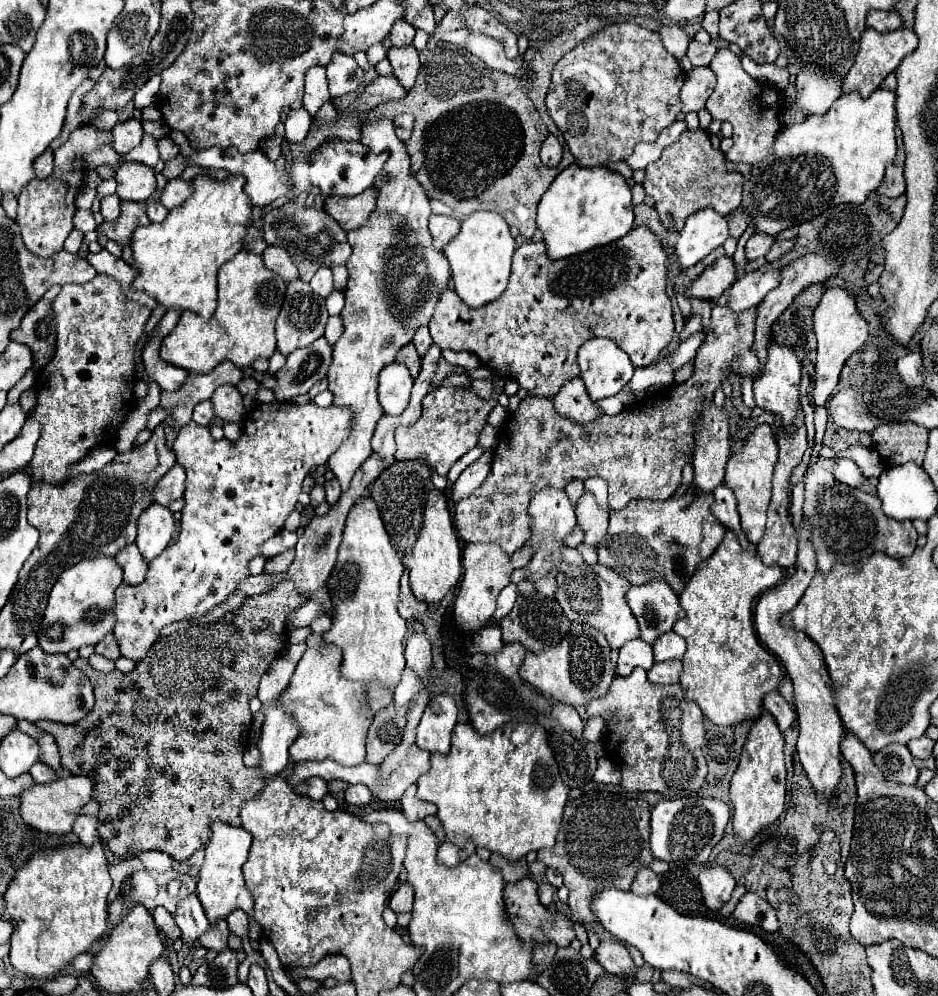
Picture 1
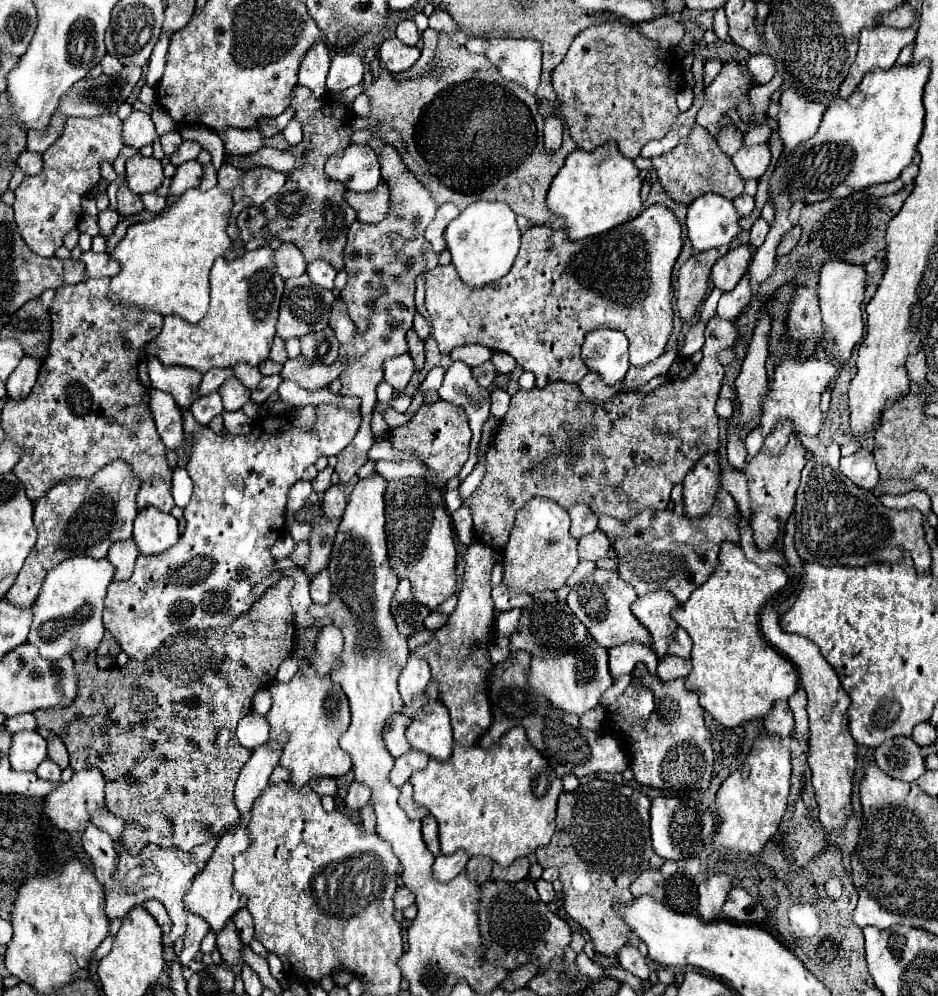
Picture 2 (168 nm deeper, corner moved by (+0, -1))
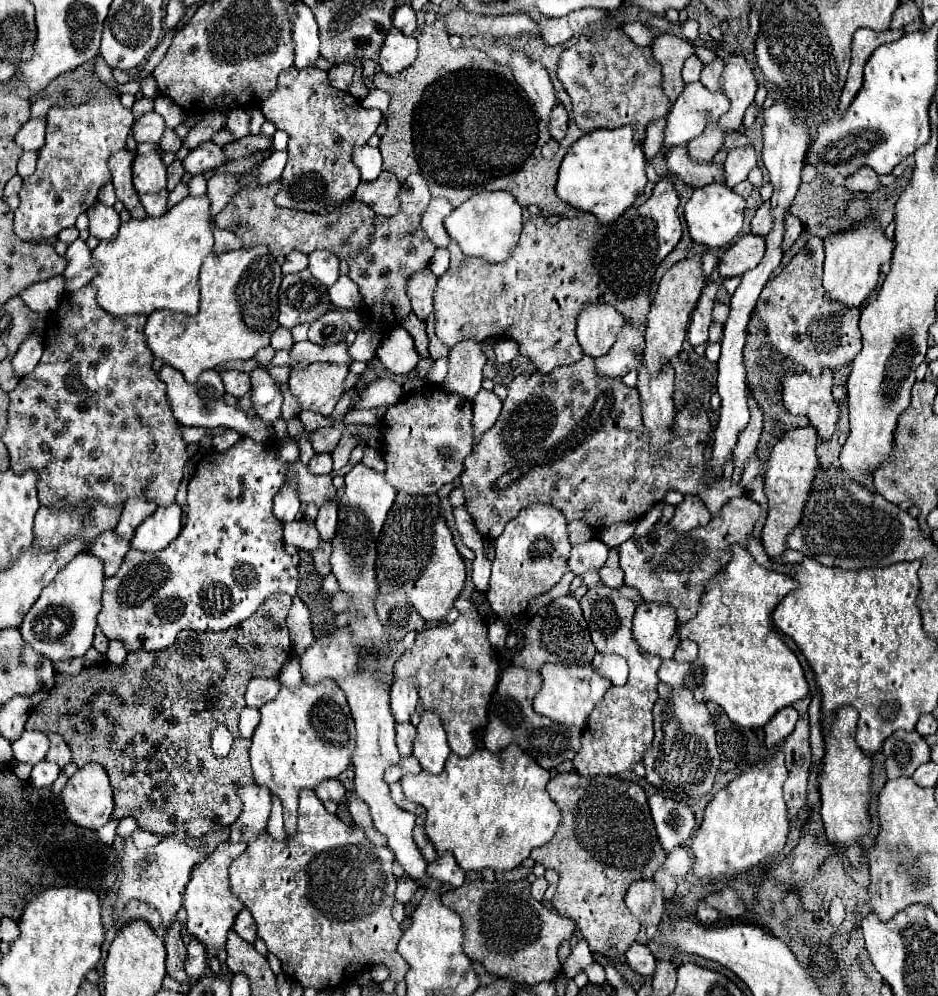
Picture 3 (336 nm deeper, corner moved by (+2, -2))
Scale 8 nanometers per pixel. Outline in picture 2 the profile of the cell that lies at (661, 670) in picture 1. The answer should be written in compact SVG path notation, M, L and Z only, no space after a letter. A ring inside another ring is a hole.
M667 655L659 661L657 675L659 675L661 681L673 681L673 679L679 679L679 677L687 677L689 673L691 673L691 661L689 659Z

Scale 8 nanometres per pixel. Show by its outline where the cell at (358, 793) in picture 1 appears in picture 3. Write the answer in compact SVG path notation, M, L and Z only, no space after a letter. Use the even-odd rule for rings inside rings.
M353 796L353 798L349 800L349 812L351 812L353 820L357 822L357 826L361 826L361 828L367 828L367 826L371 826L369 808L367 808L367 804L365 804L363 800L359 800L357 796Z

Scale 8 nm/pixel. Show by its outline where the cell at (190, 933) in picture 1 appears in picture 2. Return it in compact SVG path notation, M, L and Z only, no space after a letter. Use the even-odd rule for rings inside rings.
M187 913L187 921L189 921L189 925L187 925L187 931L185 931L185 945L183 945L183 951L179 955L183 965L189 965L195 959L195 955L199 953L201 939L209 933L209 925L201 917Z

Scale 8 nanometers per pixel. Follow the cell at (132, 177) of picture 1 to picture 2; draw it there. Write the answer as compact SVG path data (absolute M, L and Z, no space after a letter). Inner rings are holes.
M137 153L127 161L127 185L137 195L155 191L163 177L163 165L155 157L143 157Z

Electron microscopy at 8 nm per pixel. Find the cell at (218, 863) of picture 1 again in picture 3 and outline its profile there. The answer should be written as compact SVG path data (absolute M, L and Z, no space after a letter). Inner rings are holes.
M231 840L221 842L213 850L213 854L207 856L205 862L201 862L193 868L191 880L185 888L183 900L185 900L185 910L187 910L187 932L189 932L189 936L199 938L209 954L215 954L219 948L225 946L227 932L233 928L235 916L243 908L243 902L239 898L235 898L229 890L227 868L233 862L233 858L237 858L239 854L245 852L245 848L247 848L245 842L231 842Z

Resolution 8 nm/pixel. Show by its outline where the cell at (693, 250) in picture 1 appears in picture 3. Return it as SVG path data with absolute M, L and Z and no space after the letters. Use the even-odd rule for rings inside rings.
M711 184L693 192L689 202L685 204L685 222L691 238L697 244L705 244L709 248L721 248L733 242L735 236L741 232L743 212L745 212L745 200L739 194L735 194L725 184Z

